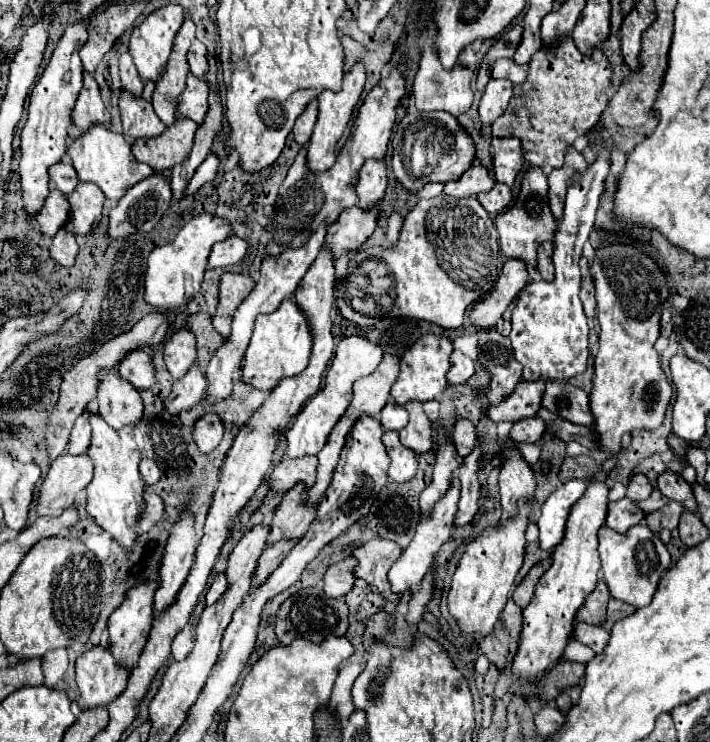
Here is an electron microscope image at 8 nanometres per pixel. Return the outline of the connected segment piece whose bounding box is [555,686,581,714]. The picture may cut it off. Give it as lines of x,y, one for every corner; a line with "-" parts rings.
579,686
565,688
565,690
555,698
557,708
559,708
563,714
567,714
567,710
569,710
577,700
579,700
579,692
581,692
581,688
579,688

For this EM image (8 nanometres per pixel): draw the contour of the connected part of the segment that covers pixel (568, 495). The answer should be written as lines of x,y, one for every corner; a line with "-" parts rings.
569,480
561,488
551,492
551,496
545,500
545,504
541,506
541,516
537,520
541,550
551,550
563,540
569,510
585,494
585,488
585,480

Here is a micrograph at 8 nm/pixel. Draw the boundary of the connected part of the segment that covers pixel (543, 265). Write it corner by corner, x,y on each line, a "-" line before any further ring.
547,240
547,244
539,246
539,258
537,258
537,272
541,274
543,280
551,280
553,278
553,262
551,262
551,252
553,252
553,244

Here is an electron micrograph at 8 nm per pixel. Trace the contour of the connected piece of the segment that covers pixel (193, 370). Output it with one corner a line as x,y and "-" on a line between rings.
191,366
187,370
187,376
183,376
183,380
175,380
173,392
165,400
167,410
171,414
179,414
185,408
193,408
201,400
205,386
207,386
207,382
205,382
205,376
199,370
199,366

